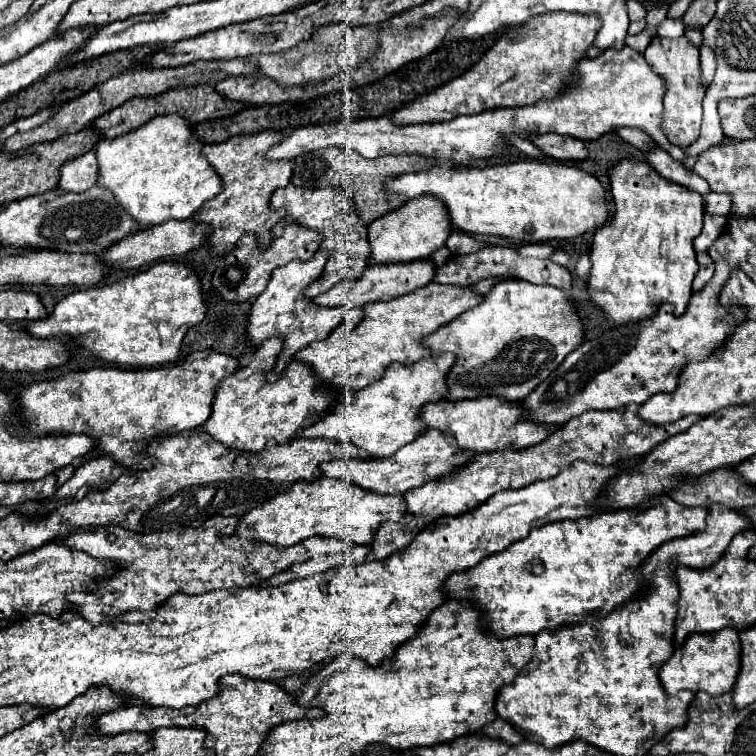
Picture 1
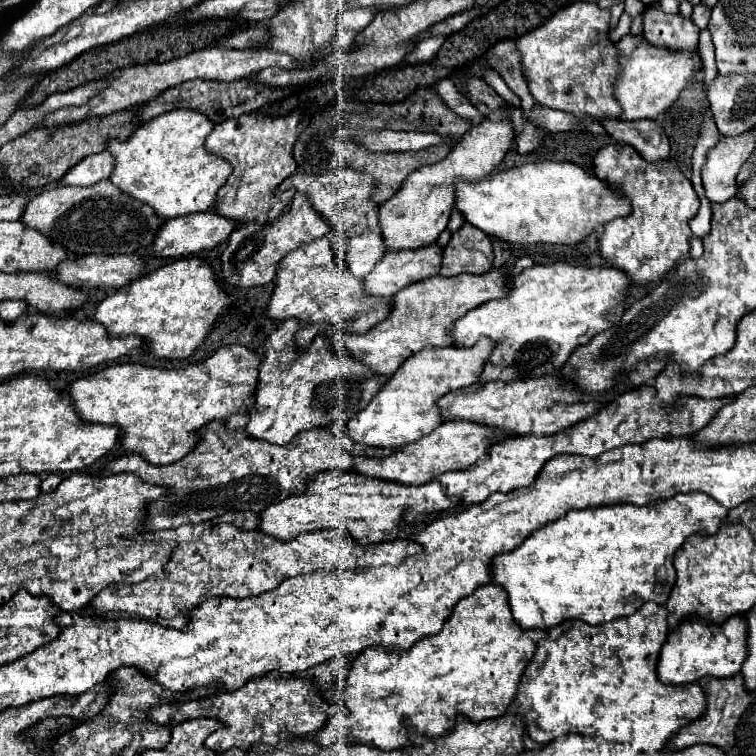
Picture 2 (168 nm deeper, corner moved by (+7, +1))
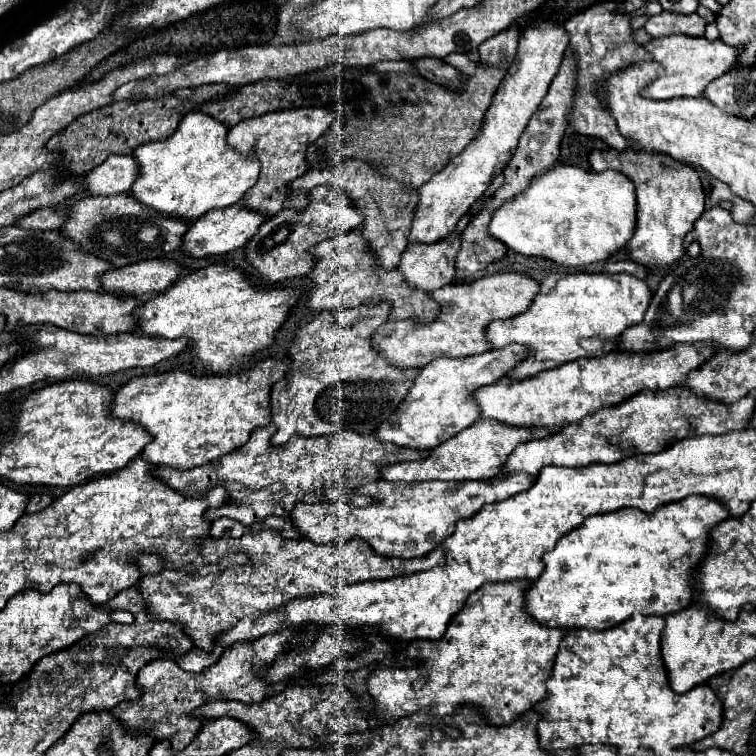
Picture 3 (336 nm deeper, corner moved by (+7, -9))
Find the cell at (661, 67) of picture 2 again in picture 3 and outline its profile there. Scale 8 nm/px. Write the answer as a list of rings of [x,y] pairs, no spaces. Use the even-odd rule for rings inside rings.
[[[685,34],[669,36],[669,38],[655,38],[653,42],[645,44],[645,48],[653,54],[655,62],[659,62],[665,70],[663,78],[657,78],[643,90],[643,96],[651,100],[669,100],[677,96],[701,96],[705,86],[711,80],[723,76],[725,72],[737,66],[737,54],[741,54],[741,50],[721,40],[709,42],[707,38],[689,38]]]

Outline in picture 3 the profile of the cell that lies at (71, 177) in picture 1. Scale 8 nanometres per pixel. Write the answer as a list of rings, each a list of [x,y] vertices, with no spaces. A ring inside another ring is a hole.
[[[109,156],[87,176],[87,192],[93,196],[111,196],[129,192],[137,180],[137,160],[133,156]]]

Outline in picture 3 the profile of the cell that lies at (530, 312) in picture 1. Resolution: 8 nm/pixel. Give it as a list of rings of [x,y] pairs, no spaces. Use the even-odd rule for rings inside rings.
[[[553,274],[541,282],[541,294],[531,308],[509,320],[495,320],[487,326],[485,336],[491,348],[523,344],[531,348],[527,360],[509,372],[511,378],[531,378],[543,370],[575,362],[579,358],[597,358],[615,350],[623,330],[643,320],[651,302],[651,288],[631,274]]]

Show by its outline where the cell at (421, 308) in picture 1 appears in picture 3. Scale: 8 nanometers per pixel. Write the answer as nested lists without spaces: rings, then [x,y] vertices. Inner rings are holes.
[[[507,272],[485,276],[471,284],[453,284],[433,292],[433,298],[441,304],[441,314],[435,322],[415,326],[413,322],[387,322],[373,334],[373,346],[385,354],[397,368],[423,368],[433,358],[463,358],[481,354],[491,348],[485,340],[485,328],[493,320],[507,320],[525,312],[533,298],[539,294],[539,282],[525,274]]]

